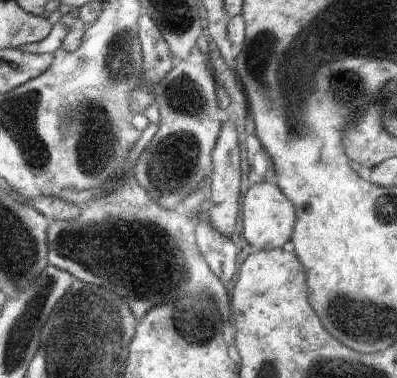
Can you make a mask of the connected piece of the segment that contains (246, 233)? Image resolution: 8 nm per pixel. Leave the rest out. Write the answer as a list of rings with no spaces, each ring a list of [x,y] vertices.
[[[262,181],[254,183],[243,196],[243,236],[245,240],[258,249],[281,249],[281,246],[291,240],[294,234],[295,222],[294,203],[281,192],[277,184]]]

